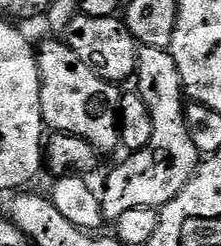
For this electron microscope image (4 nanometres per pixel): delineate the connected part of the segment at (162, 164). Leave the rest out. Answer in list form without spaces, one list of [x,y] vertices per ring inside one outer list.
[[[141,47],[137,51],[137,71],[135,74],[136,92],[141,94],[143,103],[147,103],[147,111],[151,111],[153,123],[153,135],[151,143],[138,153],[129,153],[122,165],[117,165],[109,173],[105,181],[105,190],[100,190],[99,196],[103,215],[106,222],[115,223],[127,211],[132,209],[156,209],[167,207],[171,199],[175,199],[187,187],[187,183],[197,172],[199,154],[195,143],[189,134],[189,128],[185,122],[186,102],[183,100],[183,90],[179,79],[179,67],[175,67],[175,59],[168,49],[156,49],[155,47]]]

